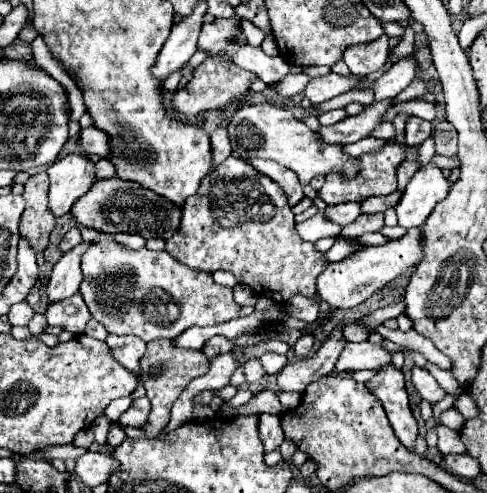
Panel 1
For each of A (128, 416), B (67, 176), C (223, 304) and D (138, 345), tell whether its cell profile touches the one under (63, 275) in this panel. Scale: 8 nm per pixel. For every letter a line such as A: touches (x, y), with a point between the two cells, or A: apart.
A: apart
B: apart
C: touches (81, 267)
D: apart

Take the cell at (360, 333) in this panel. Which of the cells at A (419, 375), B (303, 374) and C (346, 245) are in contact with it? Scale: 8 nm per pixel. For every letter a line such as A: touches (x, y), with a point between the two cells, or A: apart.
A: apart
B: touches (344, 336)
C: apart

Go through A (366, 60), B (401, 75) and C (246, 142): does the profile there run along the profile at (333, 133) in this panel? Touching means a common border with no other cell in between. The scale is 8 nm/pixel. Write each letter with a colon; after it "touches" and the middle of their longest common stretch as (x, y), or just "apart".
A: apart
B: touches (384, 99)
C: touches (327, 141)

